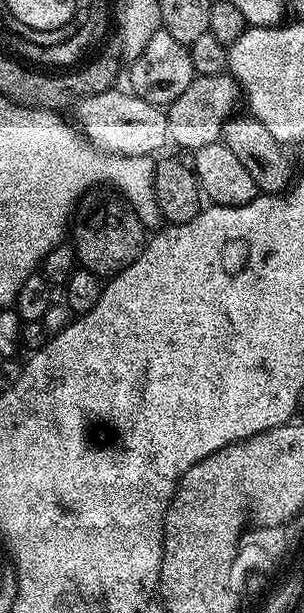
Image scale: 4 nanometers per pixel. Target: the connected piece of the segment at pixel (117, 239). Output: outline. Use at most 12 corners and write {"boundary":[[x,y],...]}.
{"boundary":[[123,197],[81,201],[77,263],[101,280],[130,268],[146,227]]}

